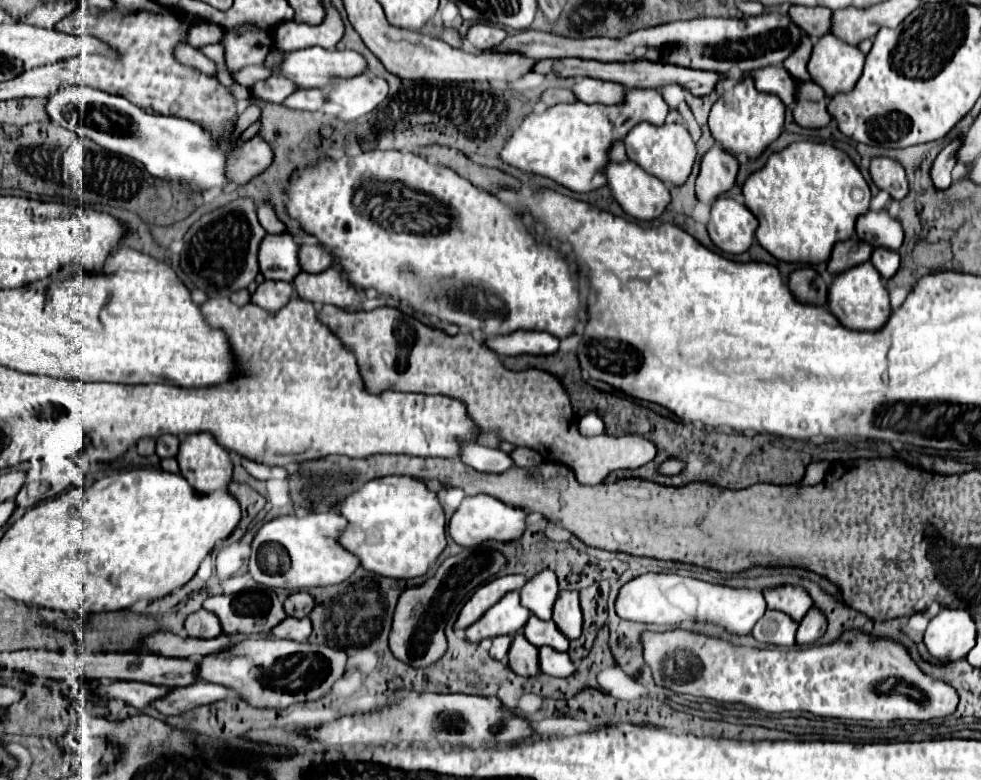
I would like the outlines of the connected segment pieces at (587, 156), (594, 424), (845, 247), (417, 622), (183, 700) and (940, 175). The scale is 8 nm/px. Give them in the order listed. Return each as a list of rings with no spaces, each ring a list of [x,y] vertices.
[[[627,89],[627,99],[623,105],[587,105],[587,103],[561,103],[555,107],[545,109],[543,113],[531,113],[525,117],[525,121],[519,125],[517,133],[509,139],[505,145],[505,151],[501,151],[501,159],[509,165],[527,171],[537,173],[543,177],[553,179],[555,183],[575,191],[575,193],[589,193],[599,187],[605,187],[607,177],[601,173],[605,165],[609,163],[609,149],[615,141],[623,141],[625,135],[637,125],[637,123],[651,123],[651,125],[663,125],[665,117],[669,113],[669,107],[661,93],[657,89]]]
[[[589,413],[589,415],[579,419],[579,431],[581,431],[581,435],[587,435],[587,437],[601,435],[603,429],[605,429],[605,425],[603,425],[603,421],[595,413]]]
[[[855,237],[849,239],[849,241],[845,241],[845,243],[837,243],[833,247],[831,259],[827,263],[827,271],[831,275],[837,275],[837,273],[843,273],[845,269],[857,267],[857,265],[869,261],[871,251],[873,251],[873,247],[869,243],[859,241]]]
[[[483,543],[479,547],[463,549],[459,555],[445,559],[437,573],[429,577],[419,587],[409,587],[401,593],[395,615],[393,629],[389,635],[389,647],[393,655],[411,665],[411,667],[429,667],[439,661],[447,651],[445,639],[445,621],[449,615],[487,579],[497,575],[505,567],[505,557],[493,549],[491,543]]]
[[[197,681],[187,687],[175,687],[165,697],[151,703],[161,715],[181,715],[199,705],[209,705],[221,701],[229,695],[229,689],[205,681]]]
[[[961,139],[951,141],[933,161],[929,175],[931,175],[935,189],[947,189],[951,185],[951,169],[955,167],[955,155],[957,155],[959,145],[961,145]]]

